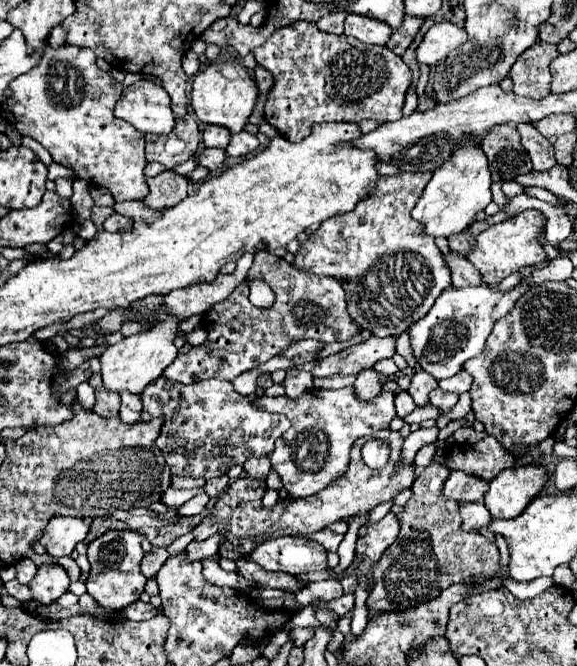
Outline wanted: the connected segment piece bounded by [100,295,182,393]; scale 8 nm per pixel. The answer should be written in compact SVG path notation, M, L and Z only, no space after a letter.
M150 295L150 297L144 297L142 301L134 301L134 305L130 305L127 310L142 317L142 319L138 319L138 323L148 323L150 327L146 331L124 337L122 341L110 345L100 355L102 379L104 379L106 389L110 389L110 391L142 393L144 387L148 383L152 383L156 377L160 377L162 371L178 355L180 347L176 345L176 339L182 335L180 333L180 323L182 321L176 315L168 313L166 303L164 303L164 295Z

